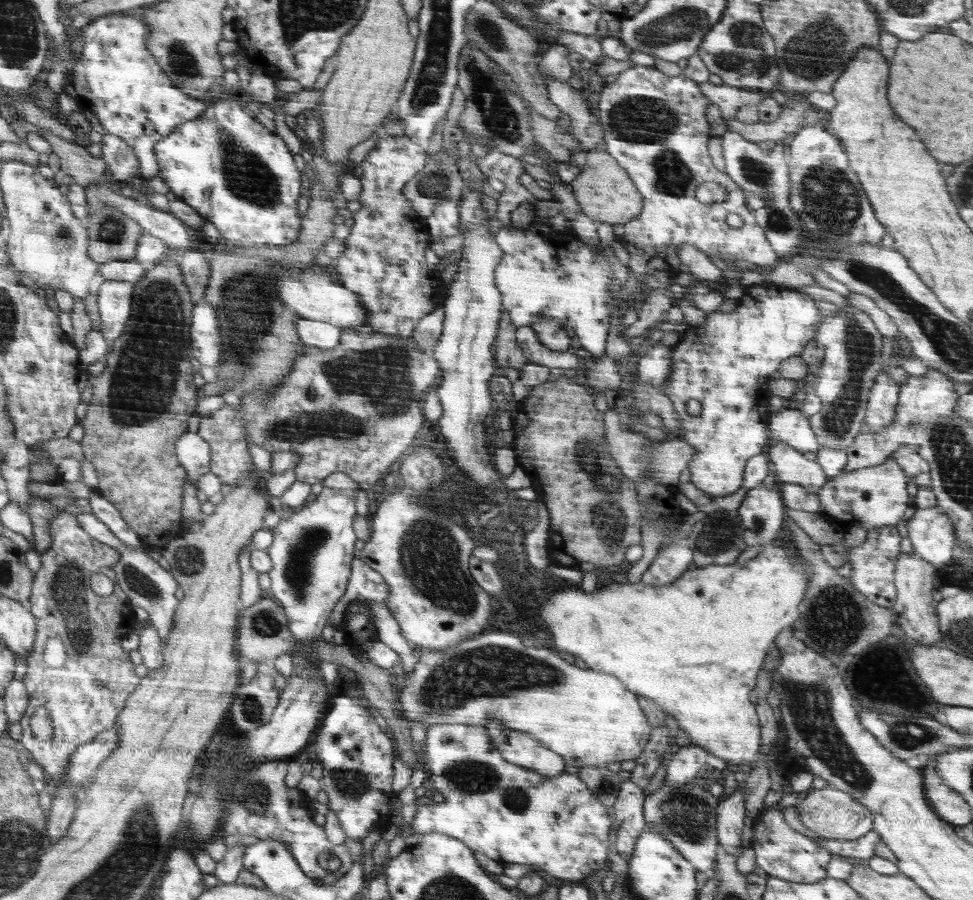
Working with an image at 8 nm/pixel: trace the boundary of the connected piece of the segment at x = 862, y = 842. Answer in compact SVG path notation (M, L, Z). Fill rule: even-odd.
M870 830L865 836L857 840L836 840L827 839L821 846L830 854L838 854L846 858L856 859L856 862L866 863L874 856L874 850L878 844L883 843L880 834Z

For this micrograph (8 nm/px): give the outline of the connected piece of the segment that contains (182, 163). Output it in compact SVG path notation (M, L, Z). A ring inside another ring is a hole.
M231 97L230 100L215 100L211 102L212 108L209 108L200 118L187 122L185 125L178 126L174 133L165 140L158 143L157 157L161 163L160 176L171 187L171 190L178 196L178 199L190 203L198 212L203 215L209 222L212 222L220 231L220 233L230 240L230 244L234 244L234 248L238 246L255 247L258 245L282 246L296 242L304 228L302 222L302 210L298 210L298 206L302 206L302 190L306 190L306 186L302 186L302 172L296 168L294 162L294 150L290 150L290 142L286 142L286 138L282 138L282 134L276 134L274 130L270 130L270 126L266 126L266 122L259 122L255 114L243 105L242 97Z

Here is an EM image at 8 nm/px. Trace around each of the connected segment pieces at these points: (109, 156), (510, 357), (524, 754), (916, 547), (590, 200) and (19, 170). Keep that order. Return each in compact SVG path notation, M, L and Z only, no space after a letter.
M107 134L103 140L103 157L115 178L128 183L134 176L141 176L140 158L124 138Z
M502 311L500 329L497 331L497 362L505 370L508 367L515 367L518 372L521 372L529 360L517 346L517 330L510 316Z
M490 719L484 723L493 745L501 754L518 766L538 771L548 777L565 772L566 762L561 754L540 744L537 738L527 732L507 727L500 719Z
M937 506L916 508L914 515L907 521L908 538L912 543L913 554L930 562L939 569L953 563L956 556L956 530L945 512Z
M592 148L585 152L580 174L569 183L582 212L600 223L626 224L642 210L642 195L632 183L628 173L613 155L604 149Z
M20 160L3 164L1 182L12 230L6 250L13 265L49 291L65 290L76 300L86 300L103 281L102 263L90 257L90 229L74 214L73 202L60 190L55 178L42 176L38 167Z

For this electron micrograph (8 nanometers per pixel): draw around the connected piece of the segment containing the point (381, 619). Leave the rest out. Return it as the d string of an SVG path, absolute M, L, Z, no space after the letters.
M369 600L368 605L374 612L376 629L378 630L377 638L402 658L405 674L413 672L414 666L418 662L418 657L414 654L414 647L402 636L398 621L396 621L388 606L375 600Z

